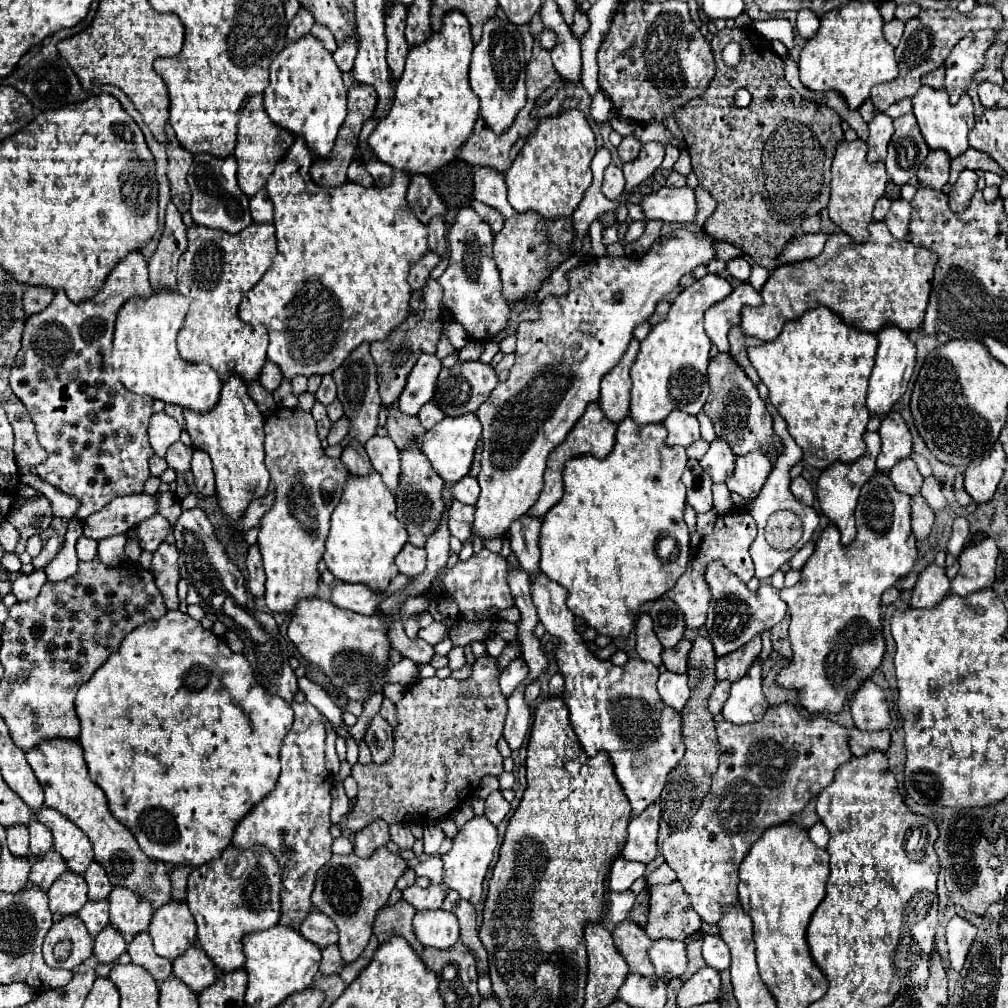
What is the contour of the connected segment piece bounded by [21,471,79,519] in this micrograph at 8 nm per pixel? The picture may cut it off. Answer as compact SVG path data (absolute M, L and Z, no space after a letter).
M21 471L21 483L25 485L31 485L35 487L39 493L43 493L49 501L51 501L51 507L53 507L53 517L59 517L59 519L71 519L73 513L77 511L79 507L79 501L71 495L65 495L61 489L41 481L35 473L25 473Z

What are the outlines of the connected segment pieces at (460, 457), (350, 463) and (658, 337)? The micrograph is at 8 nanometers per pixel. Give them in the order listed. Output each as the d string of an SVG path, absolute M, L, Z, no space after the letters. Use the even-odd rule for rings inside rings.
M465 413L461 417L445 417L441 423L437 423L433 429L429 429L419 445L423 455L431 461L433 469L443 477L445 483L455 483L463 475L471 471L471 463L475 457L475 449L481 437L481 423L475 413Z
M349 443L343 449L341 461L347 465L351 475L357 475L357 477L365 477L365 475L369 475L373 471L369 455L367 455L367 451L359 443Z
M707 273L691 287L683 289L663 321L651 327L649 335L641 341L637 359L631 367L631 417L637 423L661 423L673 409L697 415L709 395L707 365L711 339L703 329L703 313L709 305L729 297L733 287L727 279Z

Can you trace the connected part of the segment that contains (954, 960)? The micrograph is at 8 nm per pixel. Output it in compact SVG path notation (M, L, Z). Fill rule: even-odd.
M953 917L947 925L947 945L949 945L949 959L955 971L963 969L967 953L977 939L977 927L971 925L963 917Z

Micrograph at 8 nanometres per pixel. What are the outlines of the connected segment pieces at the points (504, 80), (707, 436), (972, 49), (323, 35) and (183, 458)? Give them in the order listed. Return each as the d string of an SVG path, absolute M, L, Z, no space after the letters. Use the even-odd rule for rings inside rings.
M496 17L483 25L483 39L473 49L471 57L469 85L481 103L479 117L493 129L495 135L503 135L513 125L519 109L525 105L523 41L513 23Z
M703 411L697 415L697 419L699 419L699 423L701 423L701 439L707 441L707 443L711 443L711 439L715 437L715 429L713 429L711 419L709 419Z
M973 31L957 41L945 59L945 91L951 103L957 103L973 83L975 73L985 65L985 53L993 45L993 31Z
M315 23L313 29L311 29L311 33L315 35L315 39L321 39L321 41L323 41L323 45L329 49L329 53L331 53L333 49L337 49L337 43L335 43L335 39L333 39L333 33L331 33L327 27Z
M177 441L177 443L173 443L173 447L169 447L165 459L167 459L169 467L175 471L189 471L191 453L193 453L191 447L185 447L181 441Z

